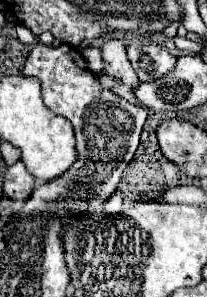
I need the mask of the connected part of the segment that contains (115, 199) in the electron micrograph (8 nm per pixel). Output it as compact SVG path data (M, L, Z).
M118 188L115 193L104 204L104 210L107 216L116 216L122 208L123 198L120 189Z

